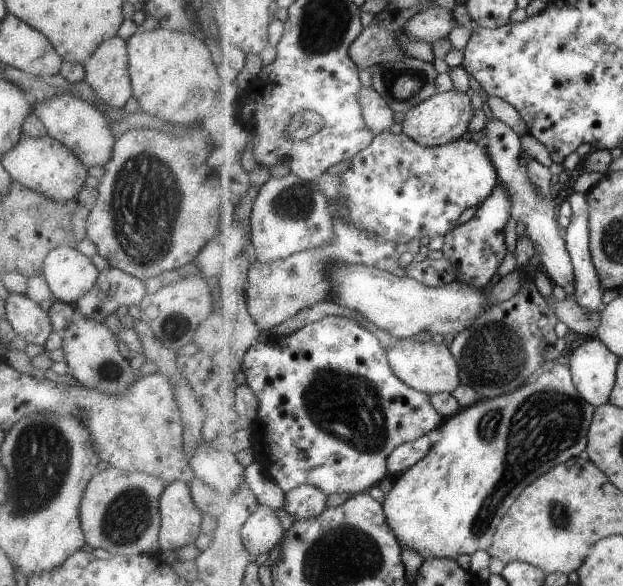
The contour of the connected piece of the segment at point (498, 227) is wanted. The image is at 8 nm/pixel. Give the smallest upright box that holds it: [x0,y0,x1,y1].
[443,185,511,289]

